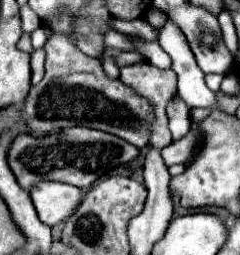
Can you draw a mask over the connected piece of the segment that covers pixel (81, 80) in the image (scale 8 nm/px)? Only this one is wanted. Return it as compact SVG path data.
M52 35L42 49L46 53L46 75L30 89L24 103L24 119L30 133L48 135L64 127L82 125L112 133L138 149L146 147L152 123L152 109L146 99L136 95L120 79L108 79L102 63L84 55L66 35Z

